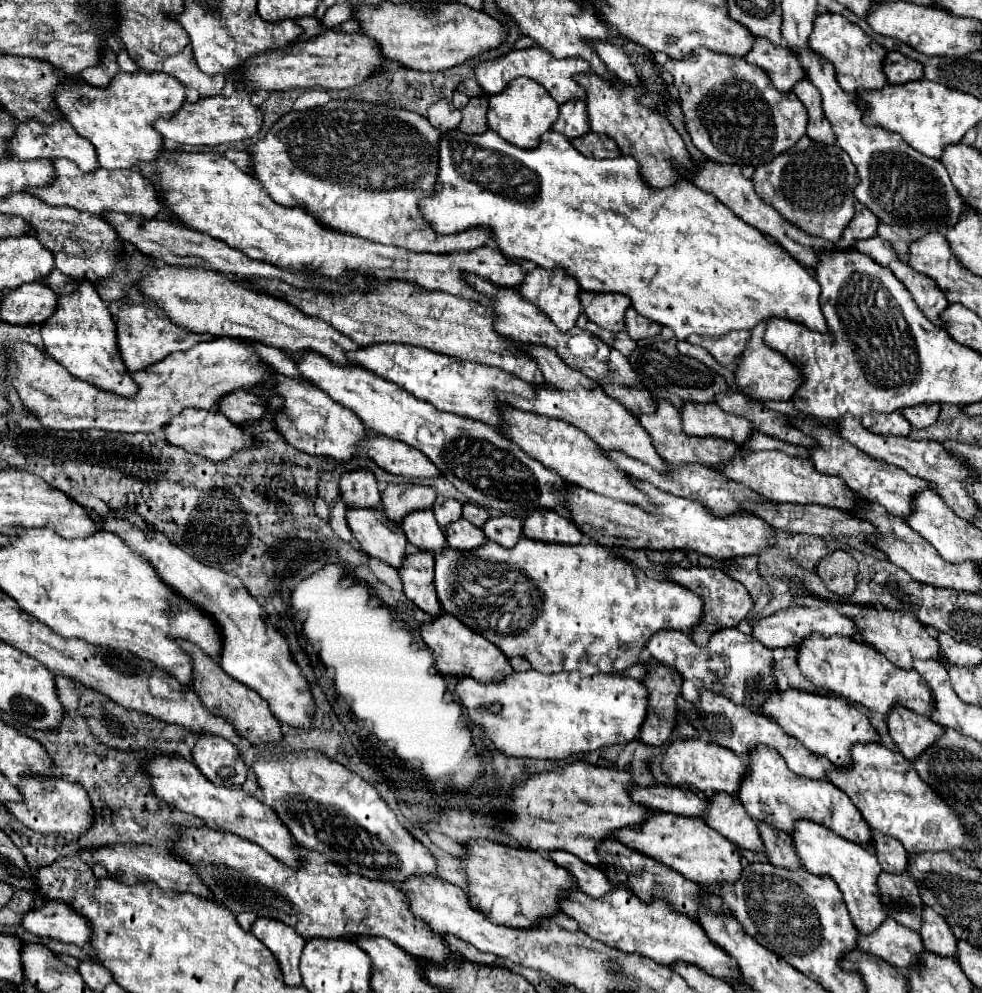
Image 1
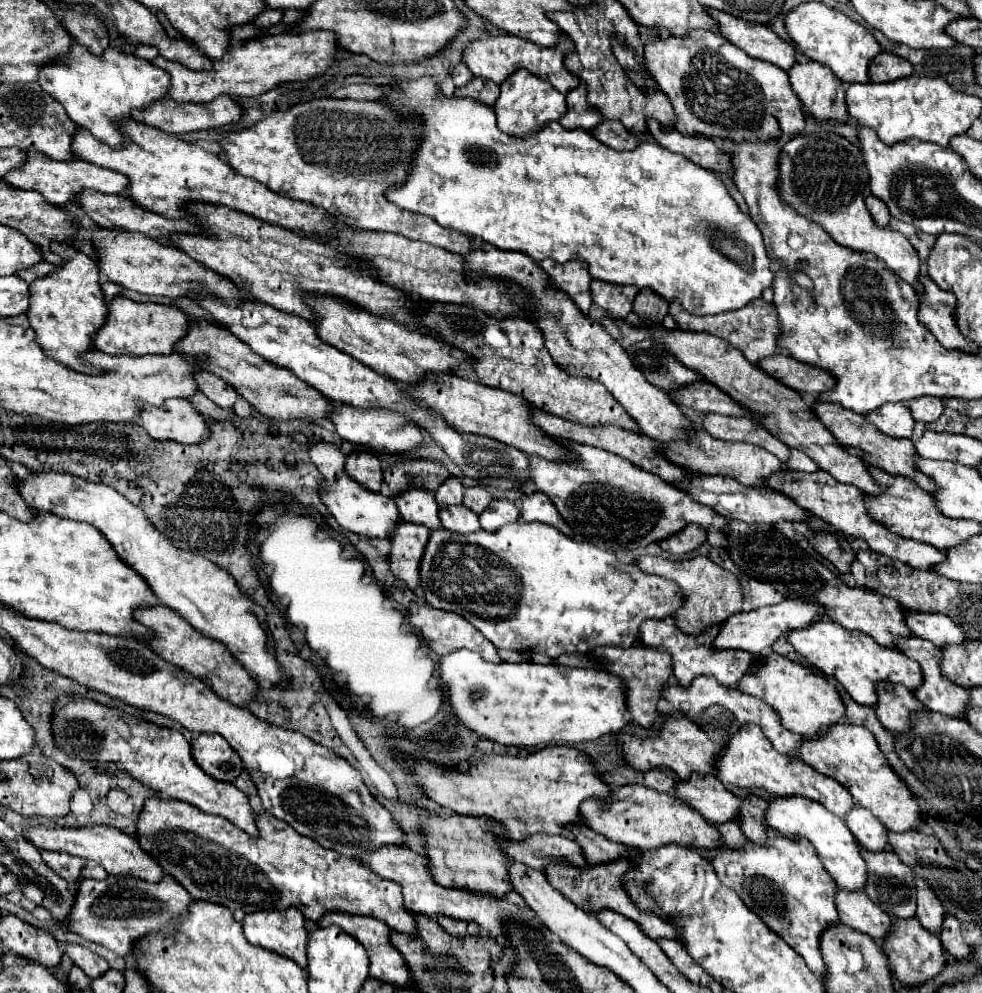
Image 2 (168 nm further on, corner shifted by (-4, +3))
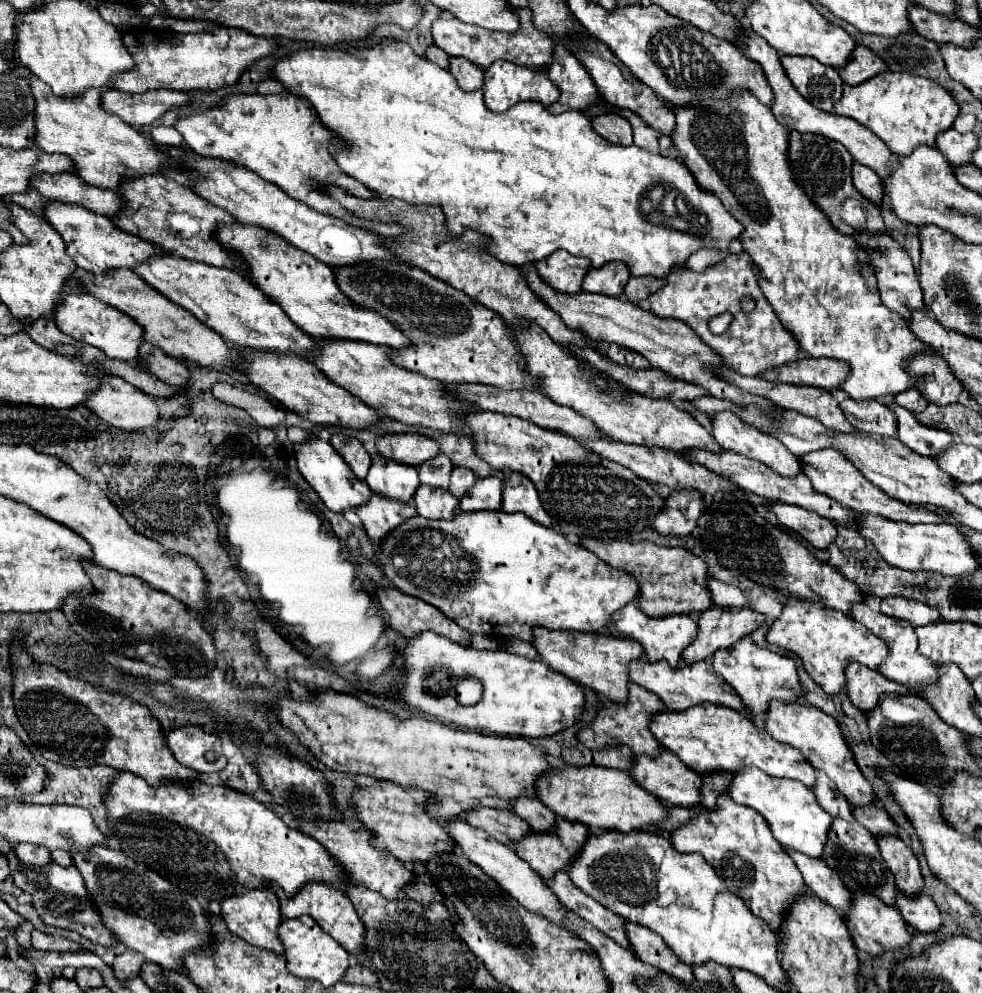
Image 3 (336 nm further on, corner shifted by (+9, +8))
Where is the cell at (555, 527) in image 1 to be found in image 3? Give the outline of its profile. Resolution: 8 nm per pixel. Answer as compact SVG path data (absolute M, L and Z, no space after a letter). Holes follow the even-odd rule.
M511 473L507 477L505 489L503 489L503 511L505 513L525 513L533 521L545 527L551 527L551 517L543 509L537 489L521 473Z

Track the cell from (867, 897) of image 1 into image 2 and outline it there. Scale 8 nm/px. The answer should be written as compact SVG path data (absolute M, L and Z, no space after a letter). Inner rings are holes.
M776 796L768 800L766 822L768 826L776 828L782 834L804 836L814 846L818 860L824 864L824 868L830 872L836 884L842 886L844 890L862 890L862 886L866 884L866 864L858 854L858 840L850 834L846 822L828 812L820 802L804 796L794 796L794 798Z

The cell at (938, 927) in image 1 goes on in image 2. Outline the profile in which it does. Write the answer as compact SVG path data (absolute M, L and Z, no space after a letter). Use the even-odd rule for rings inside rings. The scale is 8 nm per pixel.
M916 876L916 918L920 920L920 924L930 930L936 932L942 930L942 920L944 920L944 908L942 902L936 898L934 890L930 890L928 882L920 876Z

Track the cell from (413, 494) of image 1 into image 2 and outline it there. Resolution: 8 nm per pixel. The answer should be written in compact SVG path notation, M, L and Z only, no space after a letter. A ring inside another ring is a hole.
M402 460L384 470L384 482L390 496L396 496L408 488L438 490L446 480L448 470L440 462L430 460Z

